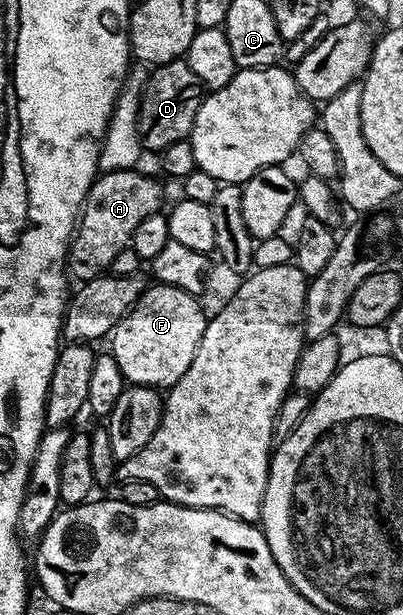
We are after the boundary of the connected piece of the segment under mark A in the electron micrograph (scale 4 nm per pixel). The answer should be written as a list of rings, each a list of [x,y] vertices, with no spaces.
[[[137,168],[111,170],[93,181],[93,187],[81,207],[67,255],[68,273],[78,283],[90,282],[92,278],[106,273],[112,267],[115,256],[119,256],[119,252],[132,243],[139,224],[162,209],[160,184],[139,171]]]

